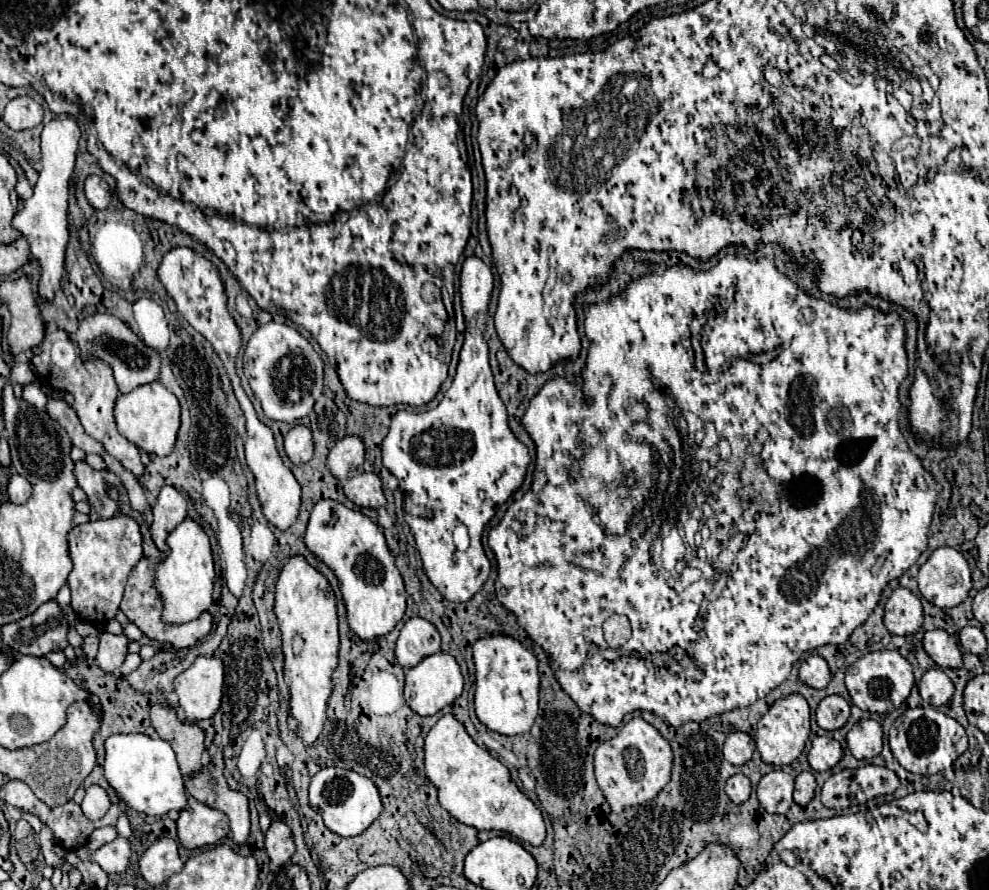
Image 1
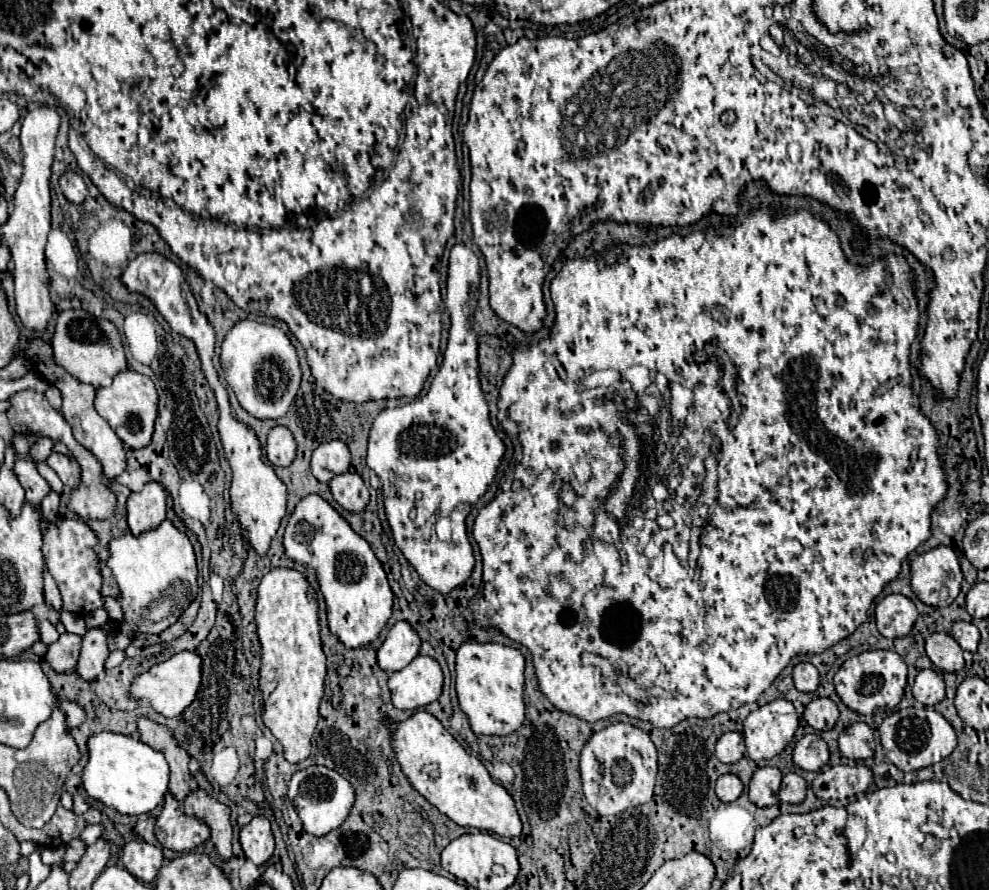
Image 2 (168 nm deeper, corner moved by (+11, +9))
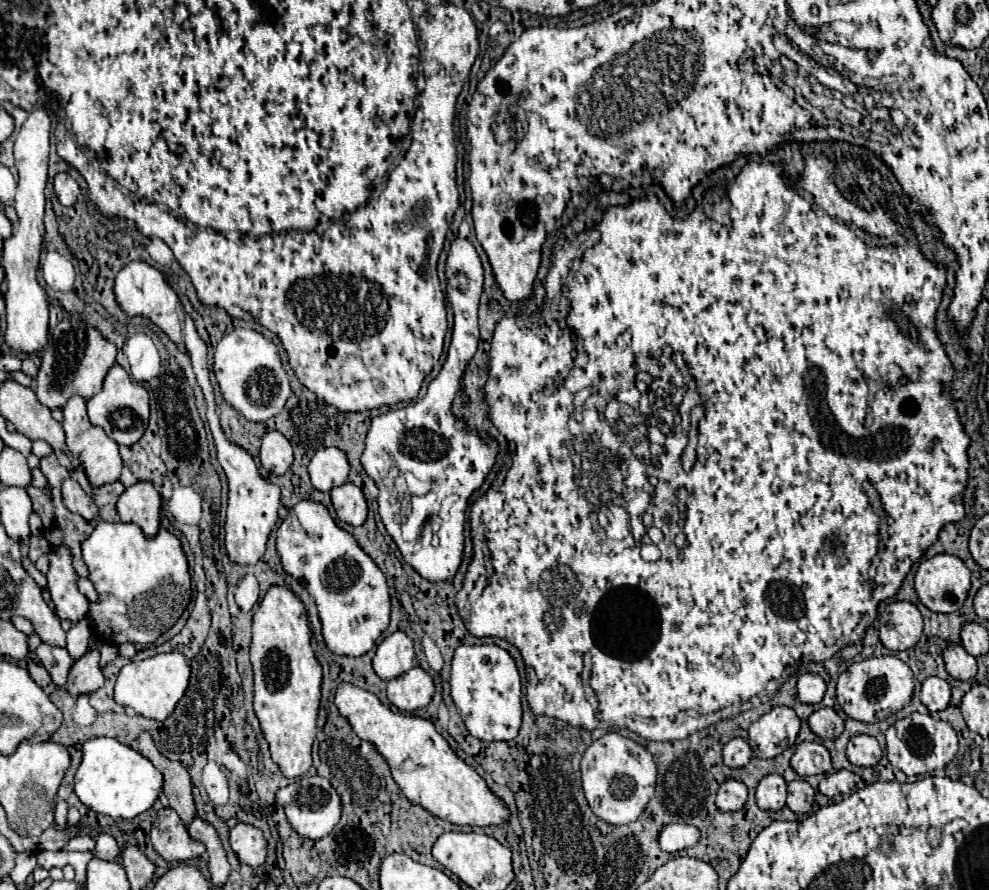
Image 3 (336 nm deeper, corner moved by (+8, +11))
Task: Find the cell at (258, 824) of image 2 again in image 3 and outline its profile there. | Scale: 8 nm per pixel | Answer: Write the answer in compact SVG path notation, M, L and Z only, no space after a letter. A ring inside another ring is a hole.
M239 822L235 828L231 828L229 842L231 842L231 848L237 852L241 864L249 864L253 868L265 864L267 840L259 828Z

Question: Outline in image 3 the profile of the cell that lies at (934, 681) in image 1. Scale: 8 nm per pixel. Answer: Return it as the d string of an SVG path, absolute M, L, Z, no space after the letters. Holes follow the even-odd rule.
M929 676L921 686L921 702L929 708L929 712L941 712L947 708L951 700L951 686L947 680L937 676Z

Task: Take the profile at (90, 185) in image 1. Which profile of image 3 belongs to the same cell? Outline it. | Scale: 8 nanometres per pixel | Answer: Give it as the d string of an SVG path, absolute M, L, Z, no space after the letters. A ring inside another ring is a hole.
M57 174L53 180L53 186L55 186L55 194L63 206L73 206L77 202L77 196L81 194L77 180L71 178L69 174Z

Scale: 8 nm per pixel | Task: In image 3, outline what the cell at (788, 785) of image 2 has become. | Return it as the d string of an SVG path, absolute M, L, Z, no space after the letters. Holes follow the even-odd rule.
M793 780L789 782L787 788L789 788L787 806L795 814L807 814L813 806L813 796L815 796L815 790L811 788L811 784L807 780Z

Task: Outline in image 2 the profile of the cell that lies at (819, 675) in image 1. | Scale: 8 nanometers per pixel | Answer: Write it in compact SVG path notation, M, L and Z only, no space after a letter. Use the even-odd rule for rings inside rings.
M808 662L796 664L794 672L792 672L792 678L794 678L794 686L796 686L798 692L814 694L816 688L818 688L818 684L820 684L818 670L812 664L808 664Z

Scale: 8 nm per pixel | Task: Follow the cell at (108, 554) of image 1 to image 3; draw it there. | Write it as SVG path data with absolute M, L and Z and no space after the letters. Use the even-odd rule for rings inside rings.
M65 544L53 548L53 552L49 554L47 580L51 598L57 608L57 616L61 620L77 622L87 616L89 600L77 588L79 576L73 568L73 554Z

